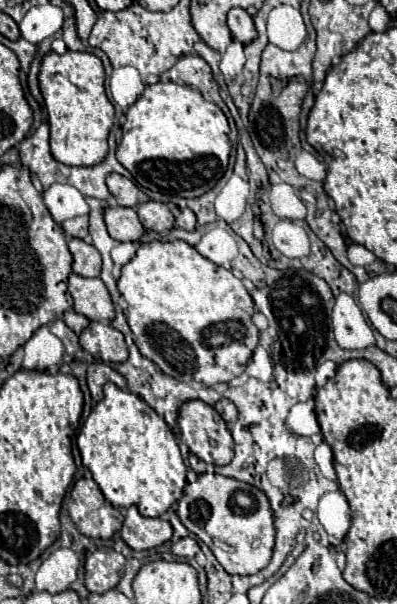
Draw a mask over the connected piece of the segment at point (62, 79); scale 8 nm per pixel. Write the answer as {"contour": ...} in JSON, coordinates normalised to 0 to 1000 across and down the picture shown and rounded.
{"contour":[[[121,86],[96,129],[121,179],[131,258],[171,275],[252,272],[272,255],[272,222],[287,205],[287,175],[262,149],[257,99],[227,86]]]}

